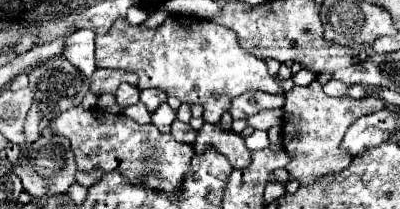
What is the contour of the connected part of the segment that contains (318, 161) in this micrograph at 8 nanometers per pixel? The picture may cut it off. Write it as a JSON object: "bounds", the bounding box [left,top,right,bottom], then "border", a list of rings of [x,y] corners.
{"bounds":[283,79,383,185],"border":[[[317,79],[309,87],[295,87],[285,93],[283,147],[293,153],[293,159],[287,165],[291,179],[297,179],[301,185],[313,185],[319,177],[343,171],[351,163],[351,155],[339,149],[347,127],[351,127],[355,119],[379,109],[383,109],[383,101],[377,95],[369,95],[365,99],[335,99],[323,93]]]}

